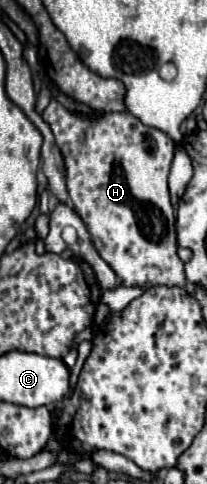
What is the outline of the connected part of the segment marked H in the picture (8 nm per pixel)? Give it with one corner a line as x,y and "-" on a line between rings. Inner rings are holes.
51,98
43,110
43,120
51,126
55,142
63,154
67,170
67,192
75,212
87,224
99,256
113,268
123,286
139,286
143,290
153,286
181,286
185,288
183,260
177,256
175,214
169,200
167,176
173,162
175,142
161,130
141,124
127,112
109,112
95,120
83,120
71,114
63,104

